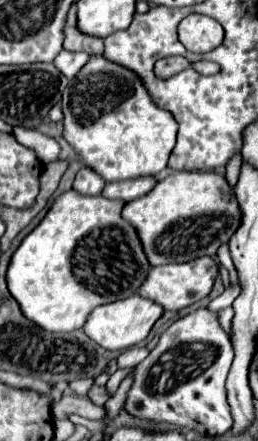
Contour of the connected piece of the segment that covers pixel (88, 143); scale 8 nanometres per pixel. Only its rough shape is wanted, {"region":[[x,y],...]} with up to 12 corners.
{"region":[[104,56],[62,94],[66,142],[106,182],[162,172],[174,116]]}

